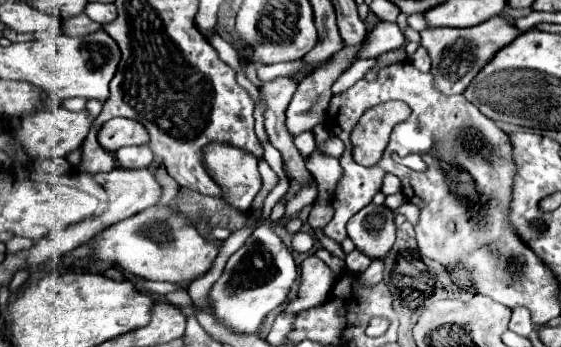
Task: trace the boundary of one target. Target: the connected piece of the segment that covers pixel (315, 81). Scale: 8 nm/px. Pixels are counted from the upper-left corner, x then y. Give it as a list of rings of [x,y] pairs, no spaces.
[[[356,45],[356,47],[344,47],[342,51],[338,51],[338,55],[332,57],[332,61],[330,61],[326,67],[322,67],[320,71],[314,71],[312,75],[304,77],[304,79],[298,83],[298,89],[294,91],[292,101],[290,101],[290,105],[288,105],[288,109],[286,109],[286,127],[288,127],[288,131],[292,133],[292,137],[300,135],[302,131],[312,129],[316,123],[322,123],[322,121],[326,119],[326,107],[328,107],[328,103],[330,103],[330,97],[332,97],[330,87],[332,87],[332,83],[354,63],[354,57],[356,57],[356,51],[358,51],[358,49],[360,49],[360,45]]]

